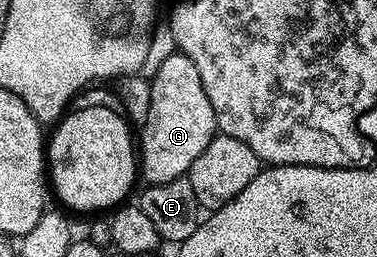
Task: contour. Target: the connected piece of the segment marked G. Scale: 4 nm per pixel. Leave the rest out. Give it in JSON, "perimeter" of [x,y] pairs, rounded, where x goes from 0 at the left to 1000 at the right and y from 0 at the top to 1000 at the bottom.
{"perimeter":[[[477,206],[443,222],[401,296],[401,424],[390,436],[390,471],[369,494],[371,693],[387,696],[382,708],[395,720],[483,693],[573,521],[570,424],[549,393],[549,346],[528,315],[517,237]]]}

